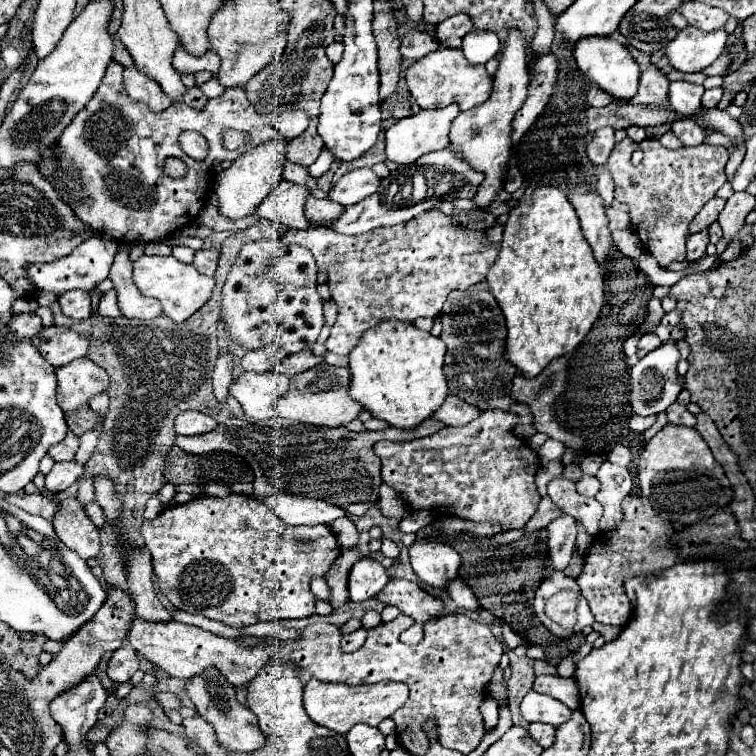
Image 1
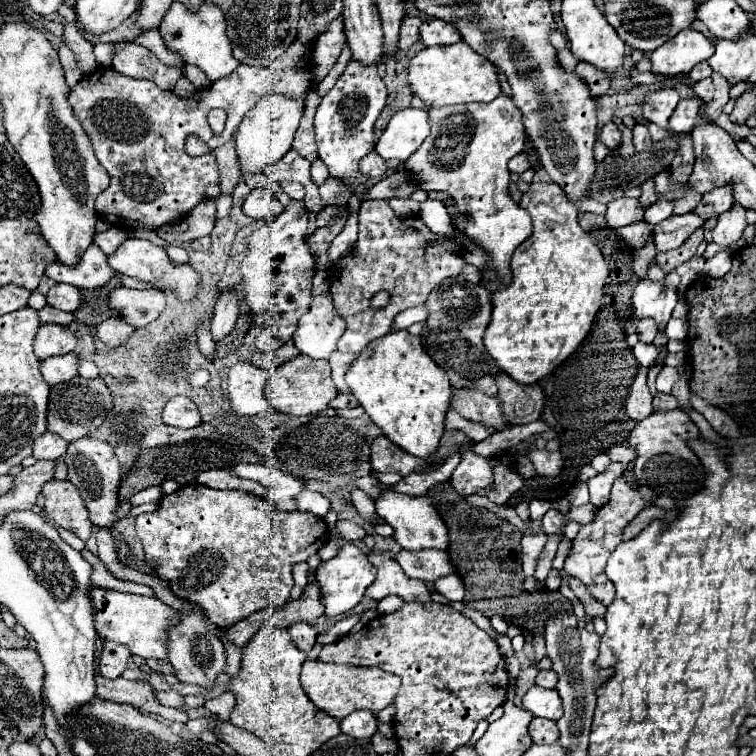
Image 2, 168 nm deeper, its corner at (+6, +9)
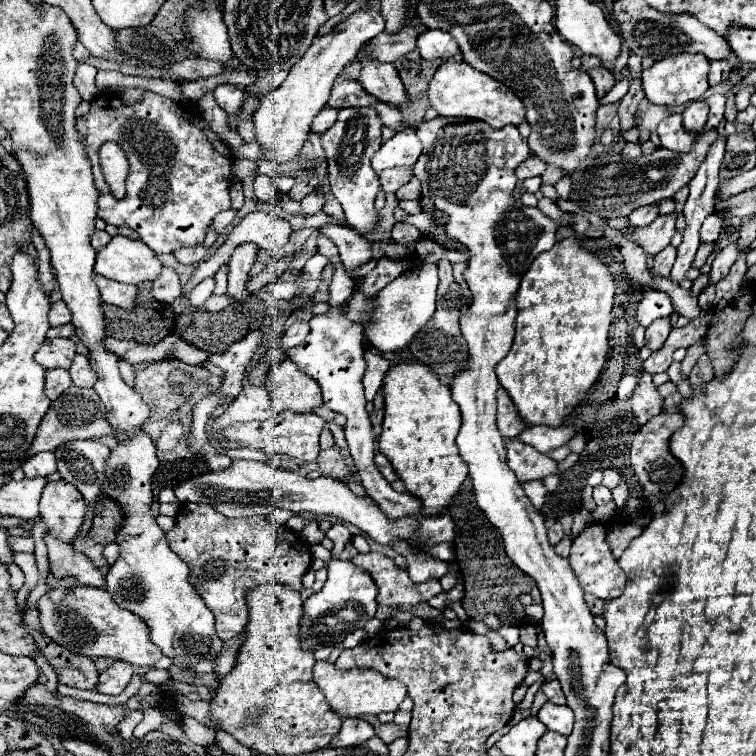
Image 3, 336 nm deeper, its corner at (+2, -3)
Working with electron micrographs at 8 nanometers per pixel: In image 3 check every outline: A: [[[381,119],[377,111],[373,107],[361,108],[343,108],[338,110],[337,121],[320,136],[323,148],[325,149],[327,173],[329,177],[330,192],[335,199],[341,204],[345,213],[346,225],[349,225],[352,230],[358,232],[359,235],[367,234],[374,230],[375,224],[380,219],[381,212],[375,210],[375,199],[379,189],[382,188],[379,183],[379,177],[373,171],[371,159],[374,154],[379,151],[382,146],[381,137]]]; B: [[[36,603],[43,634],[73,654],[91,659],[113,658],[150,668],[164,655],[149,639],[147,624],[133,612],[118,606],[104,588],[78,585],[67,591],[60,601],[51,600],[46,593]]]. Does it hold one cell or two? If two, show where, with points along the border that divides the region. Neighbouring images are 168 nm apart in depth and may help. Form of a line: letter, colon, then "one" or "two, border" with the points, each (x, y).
A: one
B: one

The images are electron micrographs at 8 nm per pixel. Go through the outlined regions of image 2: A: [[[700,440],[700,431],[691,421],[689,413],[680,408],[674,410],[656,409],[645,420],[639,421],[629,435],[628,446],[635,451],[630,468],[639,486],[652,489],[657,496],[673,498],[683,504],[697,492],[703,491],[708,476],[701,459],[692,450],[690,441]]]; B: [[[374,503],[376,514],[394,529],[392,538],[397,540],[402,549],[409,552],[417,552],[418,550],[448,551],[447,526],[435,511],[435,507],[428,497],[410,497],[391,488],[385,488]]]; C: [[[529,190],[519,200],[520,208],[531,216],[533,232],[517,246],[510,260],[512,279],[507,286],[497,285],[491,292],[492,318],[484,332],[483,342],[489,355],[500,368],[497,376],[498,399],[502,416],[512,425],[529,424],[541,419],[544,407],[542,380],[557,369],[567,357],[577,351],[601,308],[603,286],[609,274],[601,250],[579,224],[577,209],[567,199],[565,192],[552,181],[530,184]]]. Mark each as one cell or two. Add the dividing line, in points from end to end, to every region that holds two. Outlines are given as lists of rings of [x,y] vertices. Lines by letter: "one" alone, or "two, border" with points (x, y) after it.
A: one
B: one
C: two, border (500, 371), (506, 372), (513, 379), (521, 383), (540, 382)

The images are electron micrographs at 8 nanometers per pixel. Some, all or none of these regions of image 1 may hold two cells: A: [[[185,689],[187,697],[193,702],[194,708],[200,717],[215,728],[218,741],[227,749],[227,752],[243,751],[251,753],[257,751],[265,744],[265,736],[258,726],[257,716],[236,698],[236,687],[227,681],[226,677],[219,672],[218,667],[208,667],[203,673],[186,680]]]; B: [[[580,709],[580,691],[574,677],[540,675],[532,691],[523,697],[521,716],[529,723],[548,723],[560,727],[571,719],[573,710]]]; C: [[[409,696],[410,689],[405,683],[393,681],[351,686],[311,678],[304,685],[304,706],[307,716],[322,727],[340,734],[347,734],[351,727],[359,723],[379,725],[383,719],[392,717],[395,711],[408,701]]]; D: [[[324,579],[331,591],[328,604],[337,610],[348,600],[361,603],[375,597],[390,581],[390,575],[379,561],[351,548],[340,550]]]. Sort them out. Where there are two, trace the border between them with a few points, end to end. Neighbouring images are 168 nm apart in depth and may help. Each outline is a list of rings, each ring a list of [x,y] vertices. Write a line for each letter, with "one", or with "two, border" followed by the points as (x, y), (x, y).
A: one
B: two, border (532, 691), (553, 696), (572, 710)
C: one
D: two, border (363, 555), (348, 570), (346, 580), (348, 599)

